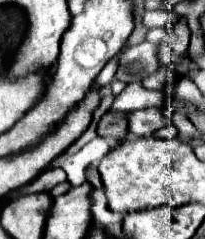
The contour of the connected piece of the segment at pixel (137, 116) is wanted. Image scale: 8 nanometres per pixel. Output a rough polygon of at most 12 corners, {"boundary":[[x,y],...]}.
{"boundary":[[159,107],[129,113],[129,133],[151,137],[169,117]]}

